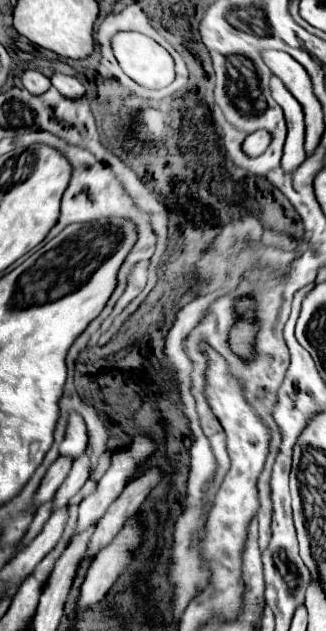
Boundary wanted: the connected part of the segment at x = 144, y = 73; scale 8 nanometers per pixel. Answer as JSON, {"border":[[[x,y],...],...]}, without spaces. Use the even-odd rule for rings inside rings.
{"border":[[[127,31],[111,39],[113,55],[127,77],[147,89],[167,87],[175,79],[171,55],[143,33]]]}

